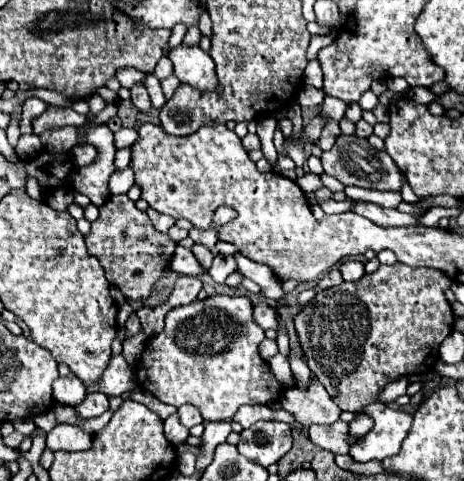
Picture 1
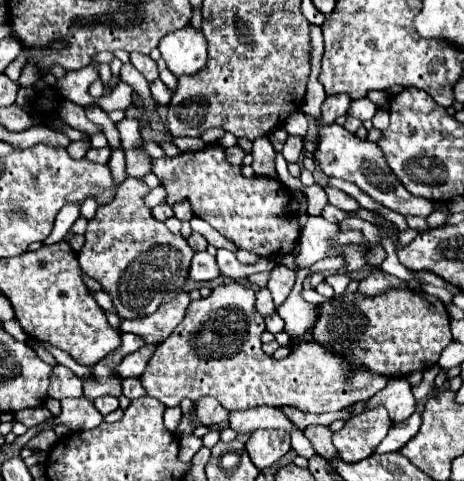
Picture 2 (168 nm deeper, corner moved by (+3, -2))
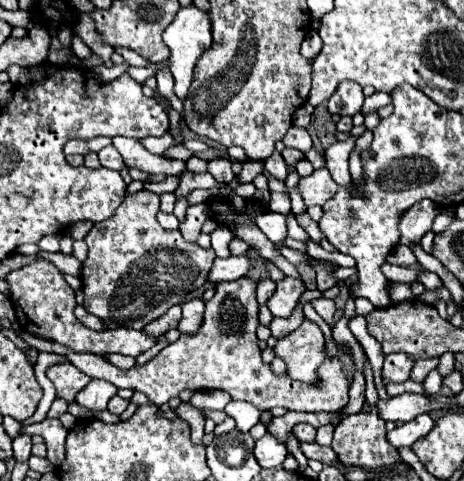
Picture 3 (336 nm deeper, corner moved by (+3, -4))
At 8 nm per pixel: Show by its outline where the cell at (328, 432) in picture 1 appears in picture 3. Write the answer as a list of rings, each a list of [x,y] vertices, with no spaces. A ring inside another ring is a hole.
[[[296,424],[296,426],[294,426],[294,436],[296,436],[300,442],[314,442],[316,428],[312,428],[310,424]]]

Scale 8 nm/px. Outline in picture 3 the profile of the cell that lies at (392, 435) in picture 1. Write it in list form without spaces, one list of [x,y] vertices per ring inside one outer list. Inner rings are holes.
[[[420,414],[420,416],[416,416],[416,420],[410,420],[398,428],[394,428],[392,432],[388,432],[388,440],[396,448],[412,446],[416,440],[428,436],[432,428],[434,428],[434,420],[430,418],[430,414]]]

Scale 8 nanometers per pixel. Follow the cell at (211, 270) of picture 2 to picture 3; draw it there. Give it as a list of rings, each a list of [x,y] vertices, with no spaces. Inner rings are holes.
[[[248,254],[240,256],[228,256],[228,258],[216,258],[212,272],[208,274],[210,282],[222,282],[222,280],[236,280],[246,276],[246,272],[252,268],[252,258]]]

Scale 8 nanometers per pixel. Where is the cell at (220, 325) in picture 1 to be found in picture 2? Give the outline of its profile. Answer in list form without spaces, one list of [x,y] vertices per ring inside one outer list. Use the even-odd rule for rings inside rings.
[[[230,282],[230,284],[224,284],[224,286],[218,286],[212,290],[212,294],[208,298],[200,298],[200,300],[194,300],[188,304],[186,308],[186,316],[182,318],[182,322],[174,328],[174,332],[162,342],[158,344],[154,356],[150,358],[144,374],[140,376],[140,382],[142,386],[146,388],[148,396],[160,400],[164,406],[180,406],[180,402],[184,398],[190,398],[190,400],[200,400],[204,396],[212,396],[216,398],[226,410],[250,410],[250,408],[256,408],[256,406],[274,406],[274,408],[282,408],[282,406],[294,406],[302,412],[334,412],[334,410],[344,410],[356,402],[362,402],[362,400],[370,400],[378,390],[382,390],[388,382],[388,378],[380,378],[378,374],[354,374],[350,380],[344,378],[344,362],[340,362],[340,358],[336,358],[336,354],[328,354],[328,350],[322,350],[322,346],[316,346],[316,342],[302,342],[298,346],[292,348],[290,356],[284,358],[284,360],[274,360],[272,356],[266,356],[262,352],[262,342],[260,342],[260,336],[264,332],[264,318],[260,318],[260,314],[256,314],[256,308],[254,308],[254,290],[248,288],[248,286],[242,286],[238,282]]]

